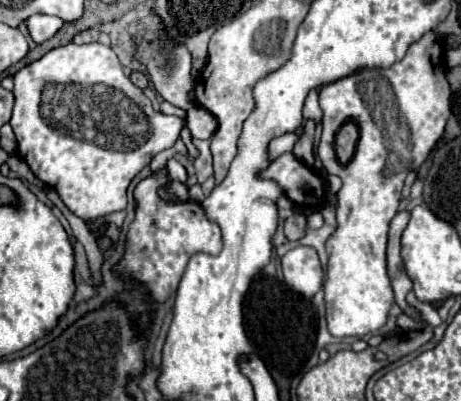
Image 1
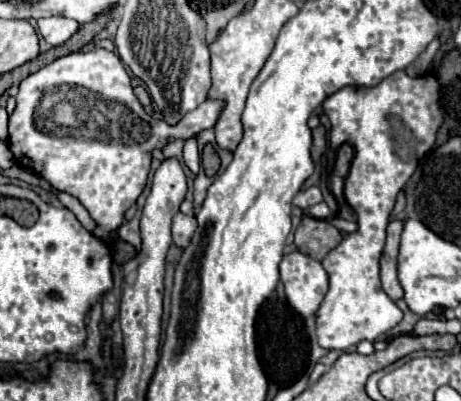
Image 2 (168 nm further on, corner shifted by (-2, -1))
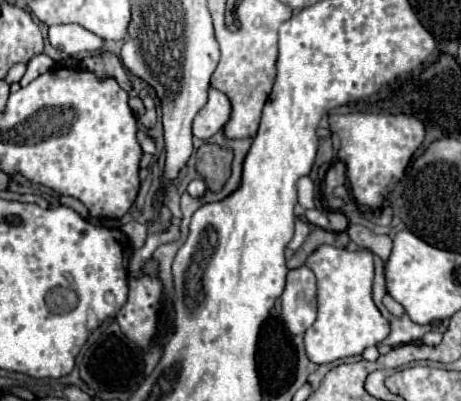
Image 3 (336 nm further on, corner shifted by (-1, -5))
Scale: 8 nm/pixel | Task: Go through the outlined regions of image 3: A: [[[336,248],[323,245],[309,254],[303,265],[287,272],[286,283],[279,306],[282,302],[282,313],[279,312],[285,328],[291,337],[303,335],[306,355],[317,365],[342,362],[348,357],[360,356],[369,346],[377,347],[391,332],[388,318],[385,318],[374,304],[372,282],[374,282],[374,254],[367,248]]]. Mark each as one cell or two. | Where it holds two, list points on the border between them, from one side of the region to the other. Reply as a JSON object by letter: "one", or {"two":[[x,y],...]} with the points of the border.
{"A":{"two":[[303,265],[305,264],[315,275],[317,301],[315,319],[303,334]]}}

